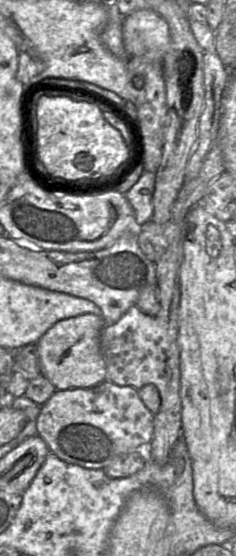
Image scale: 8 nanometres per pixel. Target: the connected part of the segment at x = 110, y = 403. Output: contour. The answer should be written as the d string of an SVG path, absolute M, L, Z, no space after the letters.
M106 380L91 388L56 390L42 405L36 418L37 434L45 441L50 452L61 460L88 469L104 469L114 458L135 450L145 449L152 441L155 415L140 398L139 391L132 386L120 386Z

